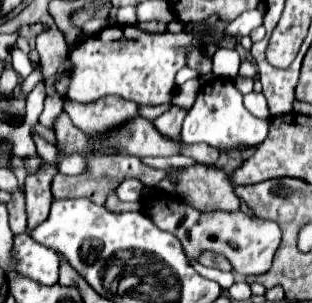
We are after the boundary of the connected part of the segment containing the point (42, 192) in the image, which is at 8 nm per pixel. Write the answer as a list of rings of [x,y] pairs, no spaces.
[[[43,162],[39,172],[27,174],[25,178],[25,198],[27,198],[27,228],[33,230],[49,216],[49,206],[53,202],[51,196],[51,180],[57,174],[57,166]]]

